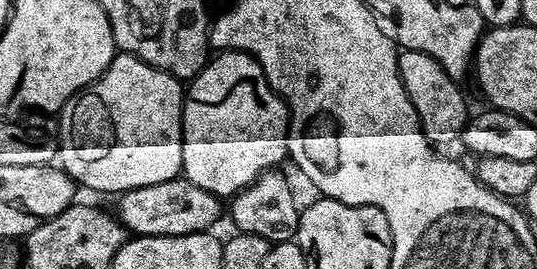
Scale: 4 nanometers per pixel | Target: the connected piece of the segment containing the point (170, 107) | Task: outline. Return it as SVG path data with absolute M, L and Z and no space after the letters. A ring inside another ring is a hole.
M116 54L94 83L68 99L58 112L58 162L76 184L95 191L132 191L145 185L180 178L183 169L183 96L185 87L167 71L157 69L136 55Z

